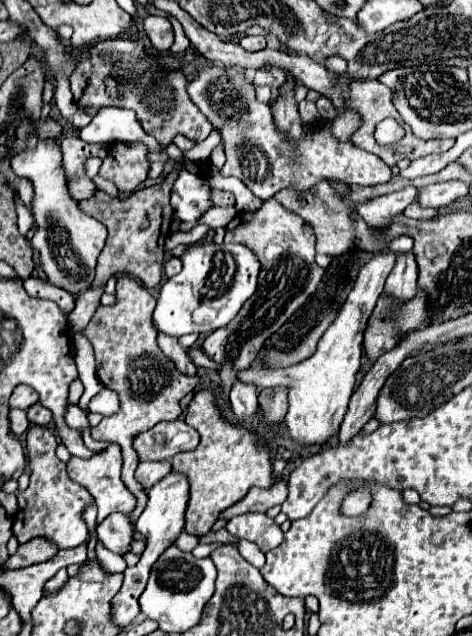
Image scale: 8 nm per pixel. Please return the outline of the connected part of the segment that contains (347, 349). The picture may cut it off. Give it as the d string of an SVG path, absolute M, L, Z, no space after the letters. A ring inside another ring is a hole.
M384 253L372 257L358 273L358 279L354 283L354 289L350 291L346 303L342 305L342 311L334 319L334 323L326 329L322 335L316 353L288 369L276 369L266 373L264 369L255 367L252 364L248 371L244 371L240 377L246 383L262 387L288 387L288 412L284 424L288 427L290 439L302 447L322 445L332 435L338 433L338 427L342 423L342 417L348 409L350 395L354 391L356 373L360 369L360 357L362 357L362 333L366 329L366 321L382 293L382 285L392 271L396 261L394 253Z

